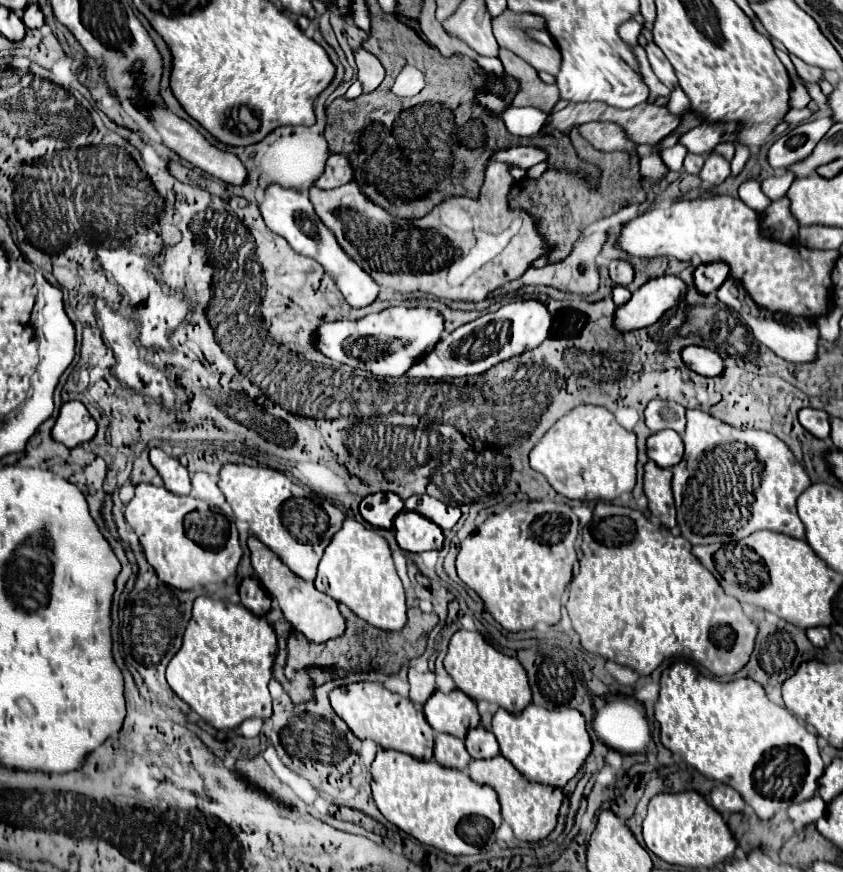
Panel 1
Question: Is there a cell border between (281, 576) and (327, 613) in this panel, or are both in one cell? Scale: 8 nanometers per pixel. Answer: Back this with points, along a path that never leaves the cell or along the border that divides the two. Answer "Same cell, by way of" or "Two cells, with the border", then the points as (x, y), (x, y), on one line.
Same cell, by way of (294, 607)

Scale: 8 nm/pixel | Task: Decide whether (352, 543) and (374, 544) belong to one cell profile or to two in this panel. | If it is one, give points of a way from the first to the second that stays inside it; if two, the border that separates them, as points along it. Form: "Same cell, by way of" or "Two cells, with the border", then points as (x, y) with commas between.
Same cell, by way of (365, 552)

